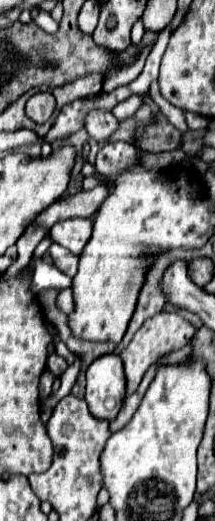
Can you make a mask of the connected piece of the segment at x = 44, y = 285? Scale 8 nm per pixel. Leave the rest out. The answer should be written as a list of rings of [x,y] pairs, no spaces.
[[[42,258],[34,261],[34,279],[32,279],[34,293],[40,293],[42,289],[66,289],[72,287],[72,279],[68,275],[62,275],[62,271],[54,265],[48,265]]]

